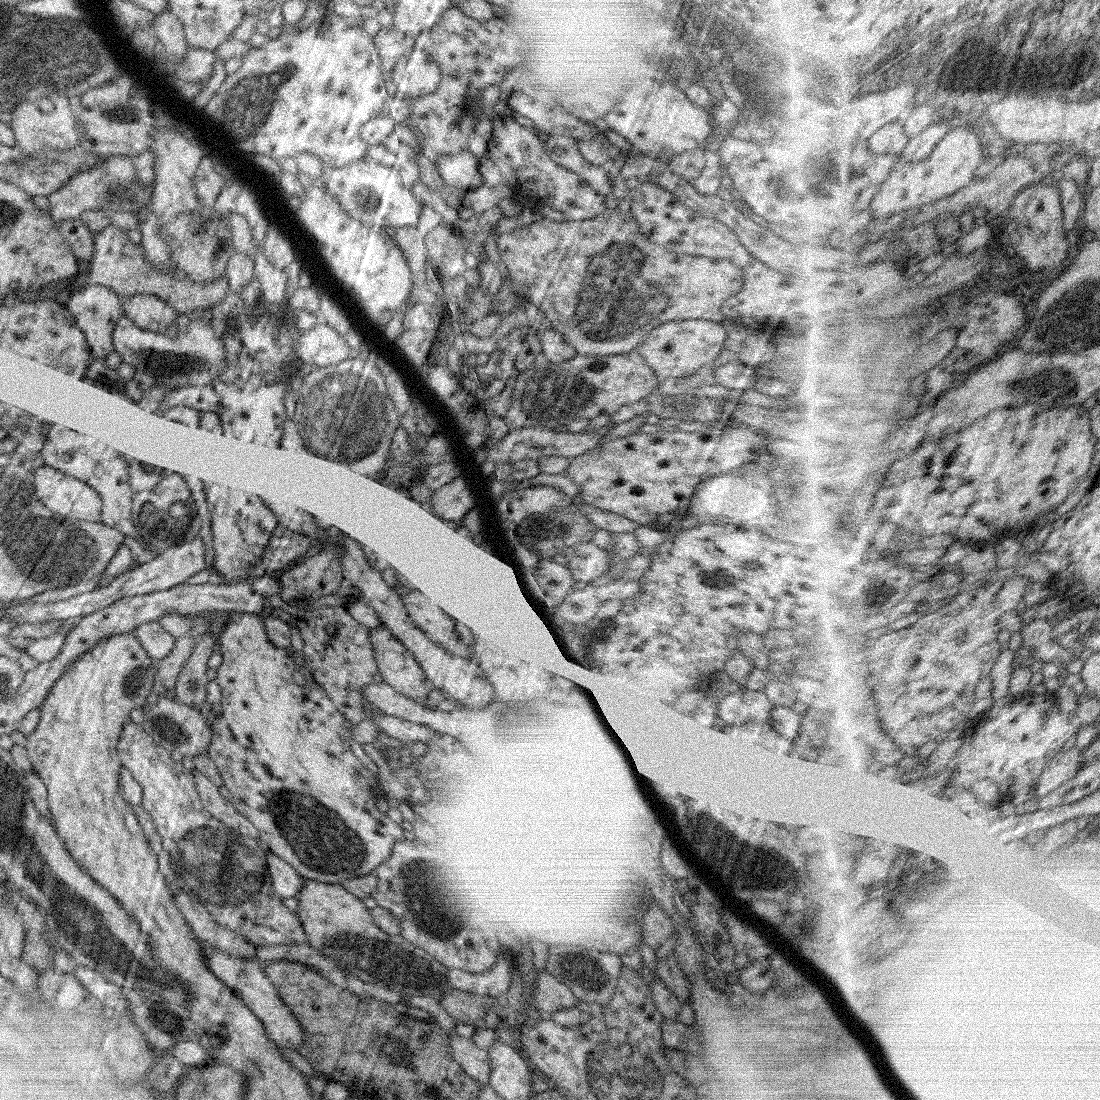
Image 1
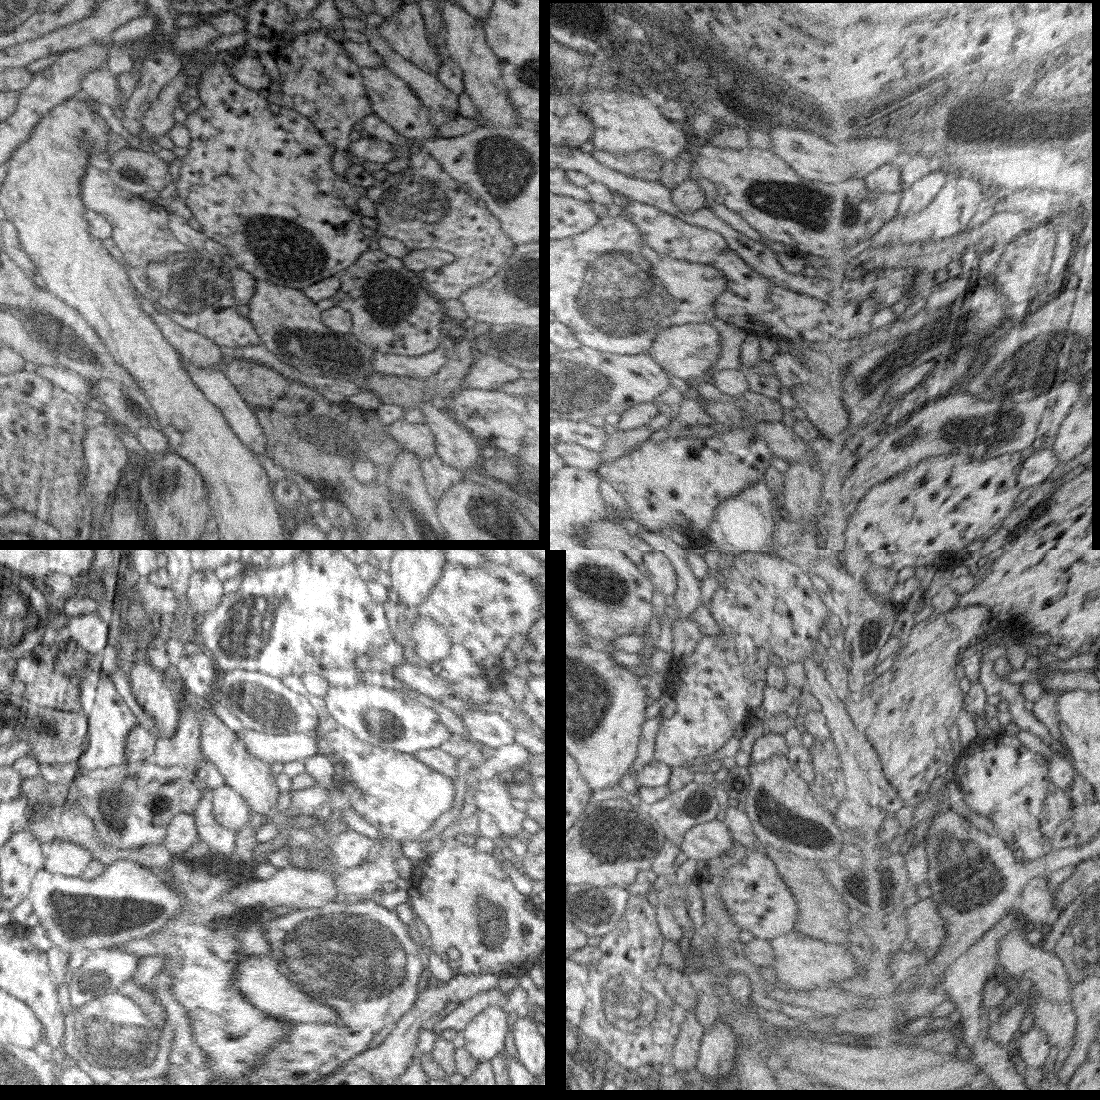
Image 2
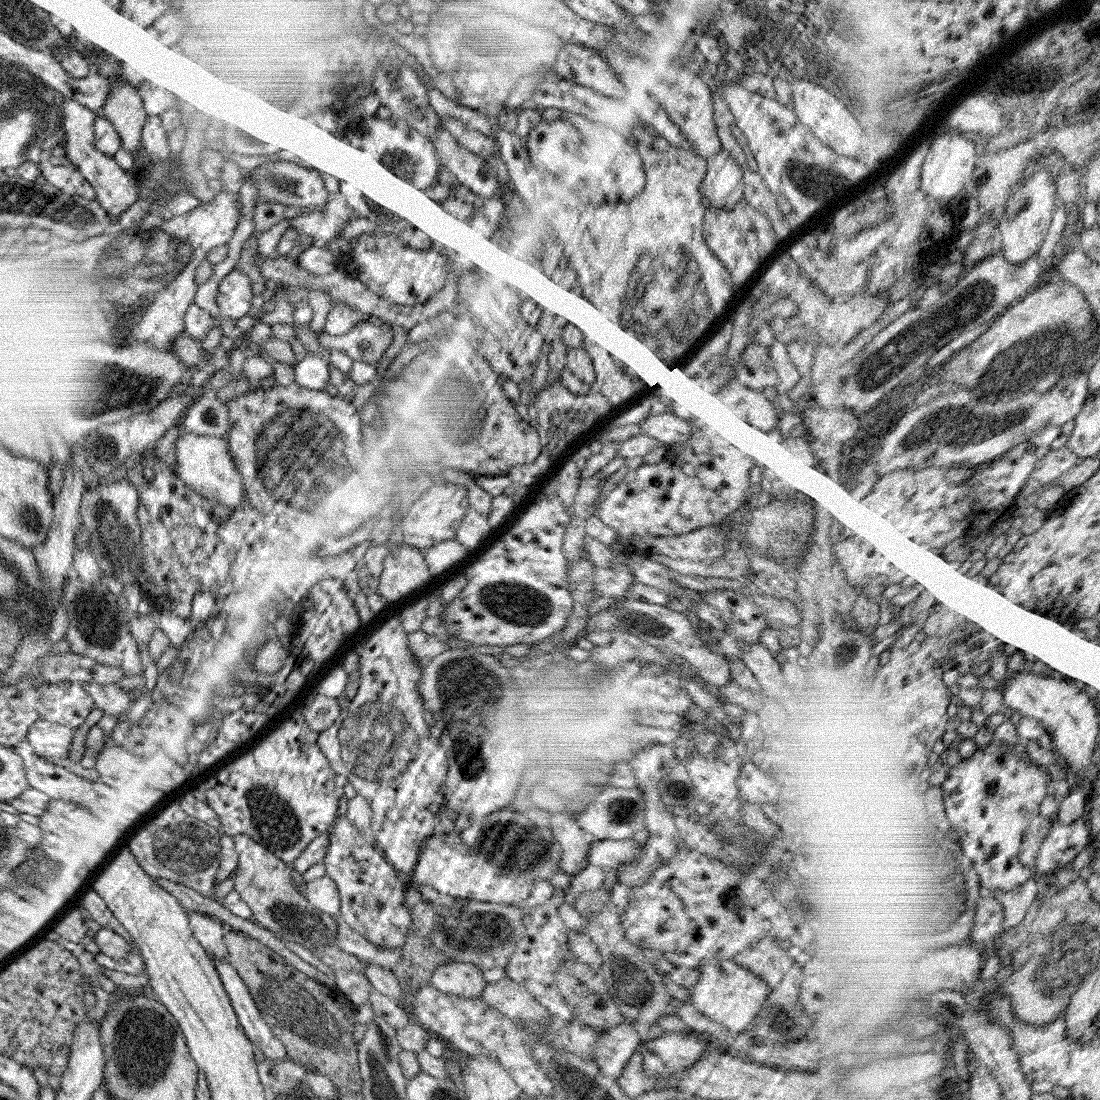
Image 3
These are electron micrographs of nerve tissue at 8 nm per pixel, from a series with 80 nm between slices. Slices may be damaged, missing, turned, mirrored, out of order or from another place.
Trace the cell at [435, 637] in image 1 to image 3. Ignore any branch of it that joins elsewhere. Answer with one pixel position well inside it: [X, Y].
[403, 579]

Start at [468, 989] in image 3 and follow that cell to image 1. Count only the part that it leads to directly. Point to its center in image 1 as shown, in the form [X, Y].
[551, 993]

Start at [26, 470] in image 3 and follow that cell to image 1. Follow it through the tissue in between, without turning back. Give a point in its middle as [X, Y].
[70, 498]

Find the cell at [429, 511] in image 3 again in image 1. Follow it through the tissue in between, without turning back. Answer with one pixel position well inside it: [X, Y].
[457, 498]

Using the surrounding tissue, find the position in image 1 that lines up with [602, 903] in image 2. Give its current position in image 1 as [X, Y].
[586, 966]

